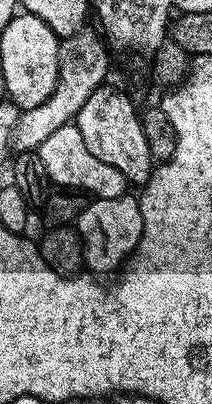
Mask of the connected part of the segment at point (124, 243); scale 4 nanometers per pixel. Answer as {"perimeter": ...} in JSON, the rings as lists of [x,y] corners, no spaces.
{"perimeter":[[[126,195],[115,199],[102,197],[90,200],[75,222],[75,228],[81,234],[81,246],[85,252],[85,265],[94,274],[120,270],[128,262],[136,249],[143,231],[141,202],[136,196]]]}

